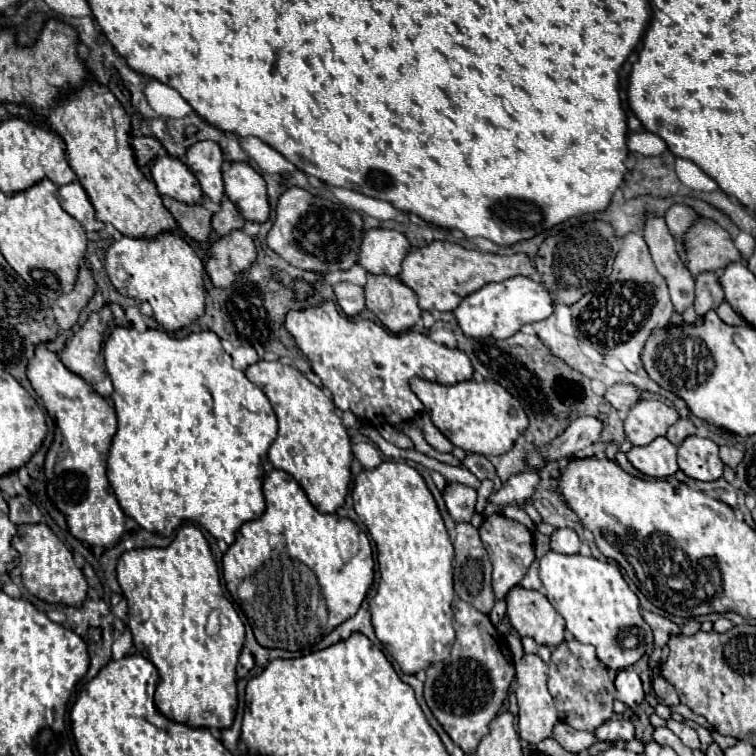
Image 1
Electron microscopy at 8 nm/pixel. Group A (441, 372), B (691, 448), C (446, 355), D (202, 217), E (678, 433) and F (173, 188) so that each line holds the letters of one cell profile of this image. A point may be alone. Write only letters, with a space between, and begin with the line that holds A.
A C
B
D
E
F

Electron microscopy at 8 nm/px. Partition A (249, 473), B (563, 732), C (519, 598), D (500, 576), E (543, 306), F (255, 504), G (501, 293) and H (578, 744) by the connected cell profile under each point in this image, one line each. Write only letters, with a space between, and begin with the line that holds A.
A F
B H
C
D
E G

